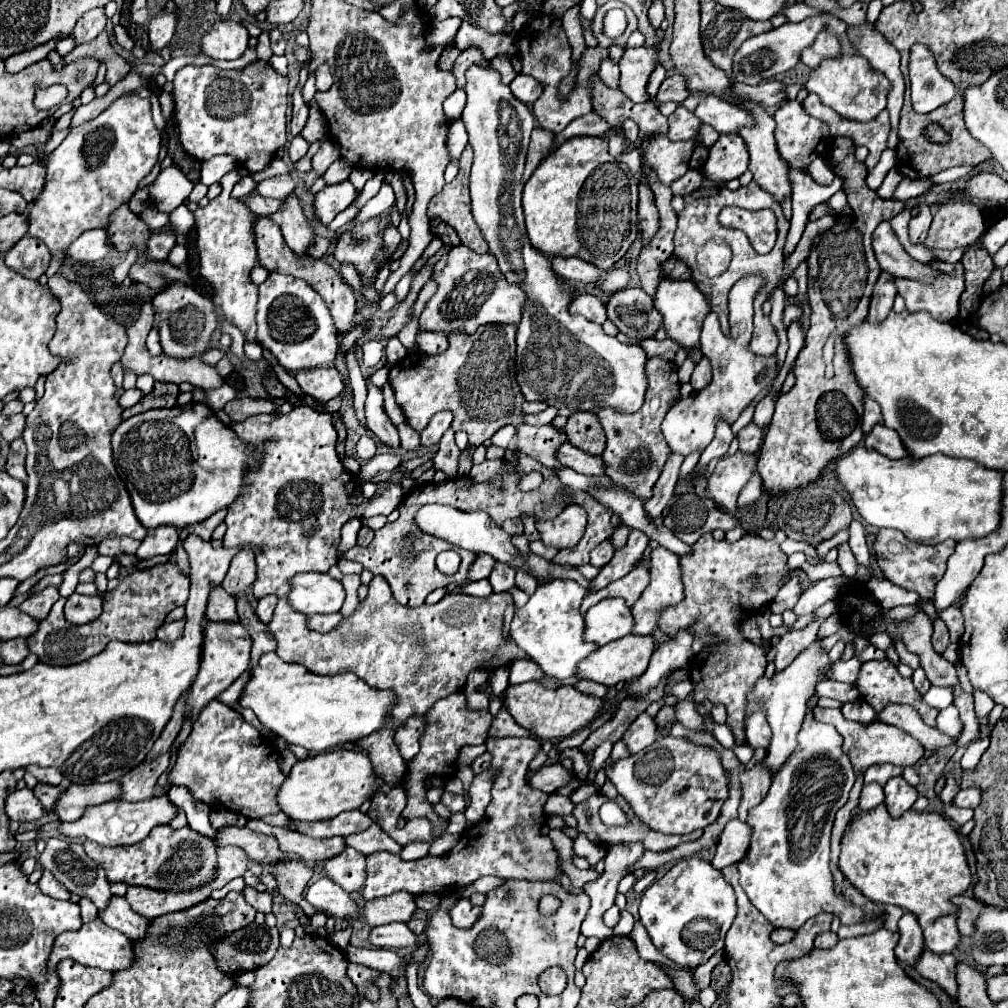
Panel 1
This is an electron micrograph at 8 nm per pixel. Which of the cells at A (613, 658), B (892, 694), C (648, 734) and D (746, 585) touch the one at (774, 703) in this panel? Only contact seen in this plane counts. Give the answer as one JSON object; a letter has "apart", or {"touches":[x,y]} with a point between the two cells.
{"A":"apart","B":{"touches":[858,674]},"C":"apart","D":{"touches":[752,692]}}

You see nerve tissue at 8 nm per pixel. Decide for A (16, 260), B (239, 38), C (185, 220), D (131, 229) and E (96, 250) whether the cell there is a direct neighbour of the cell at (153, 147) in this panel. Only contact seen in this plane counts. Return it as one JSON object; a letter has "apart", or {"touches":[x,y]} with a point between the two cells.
{"A":{"touches":[47,249]},"B":"apart","C":"apart","D":{"touches":[113,212]},"E":{"touches":[82,233]}}

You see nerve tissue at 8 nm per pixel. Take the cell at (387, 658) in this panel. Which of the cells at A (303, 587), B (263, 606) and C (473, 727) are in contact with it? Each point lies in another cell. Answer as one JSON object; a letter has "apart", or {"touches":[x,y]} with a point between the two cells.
{"A":{"touches":[295,608]},"B":{"touches":[273,611]},"C":{"touches":[441,698]}}

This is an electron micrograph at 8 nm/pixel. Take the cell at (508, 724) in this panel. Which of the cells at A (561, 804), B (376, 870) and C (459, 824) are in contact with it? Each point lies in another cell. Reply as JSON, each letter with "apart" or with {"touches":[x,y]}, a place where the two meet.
{"A":"apart","B":{"touches":[509,736]},"C":"apart"}

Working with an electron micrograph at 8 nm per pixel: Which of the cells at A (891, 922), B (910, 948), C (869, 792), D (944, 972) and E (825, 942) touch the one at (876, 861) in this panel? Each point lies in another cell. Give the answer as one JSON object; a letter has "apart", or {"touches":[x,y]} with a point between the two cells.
{"A":{"touches":[895,905]},"B":{"touches":[919,924]},"C":{"touches":[872,809]},"D":{"touches":[937,953]},"E":"apart"}

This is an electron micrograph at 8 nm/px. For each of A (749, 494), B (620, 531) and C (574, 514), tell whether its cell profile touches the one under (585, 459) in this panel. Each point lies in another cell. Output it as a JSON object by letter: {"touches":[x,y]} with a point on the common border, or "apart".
{"A":"apart","B":"apart","C":"apart"}

